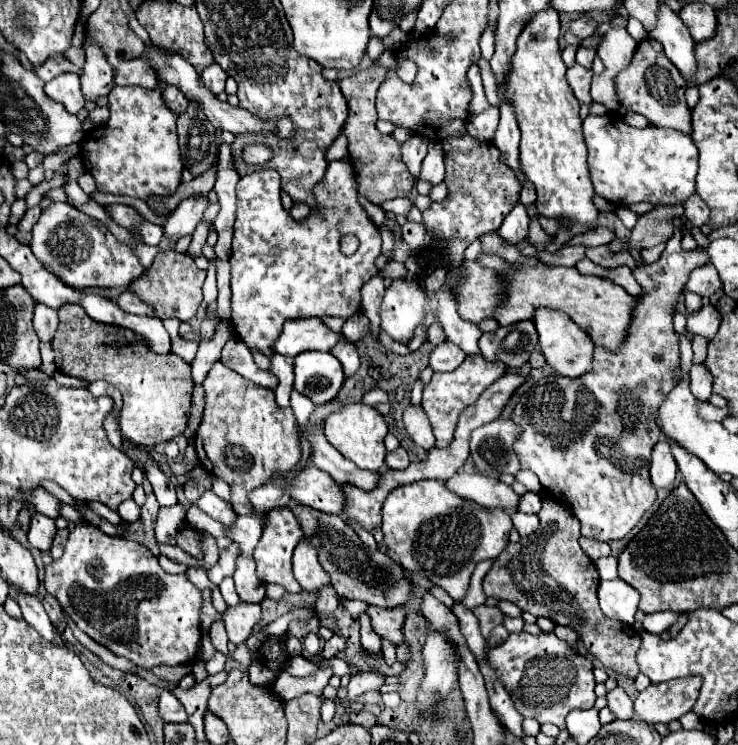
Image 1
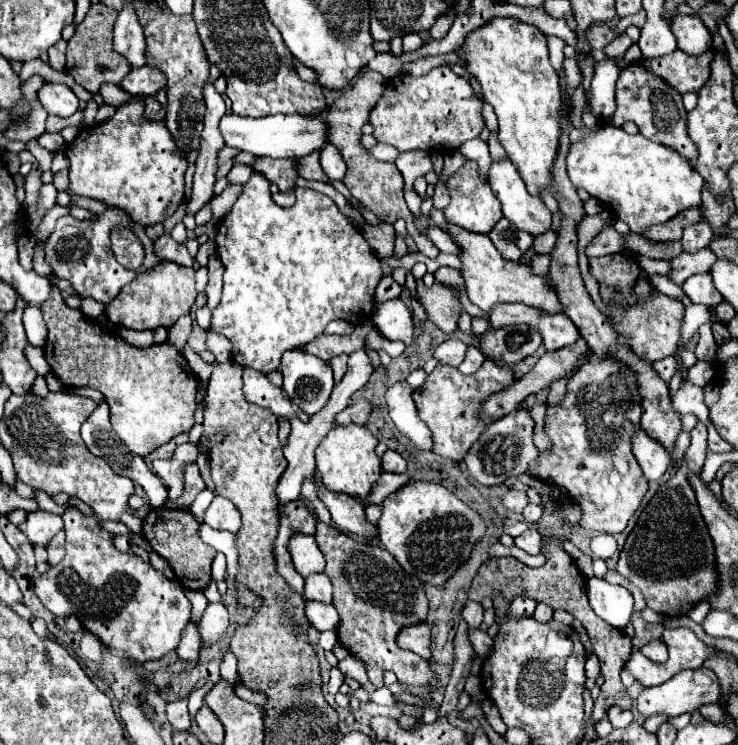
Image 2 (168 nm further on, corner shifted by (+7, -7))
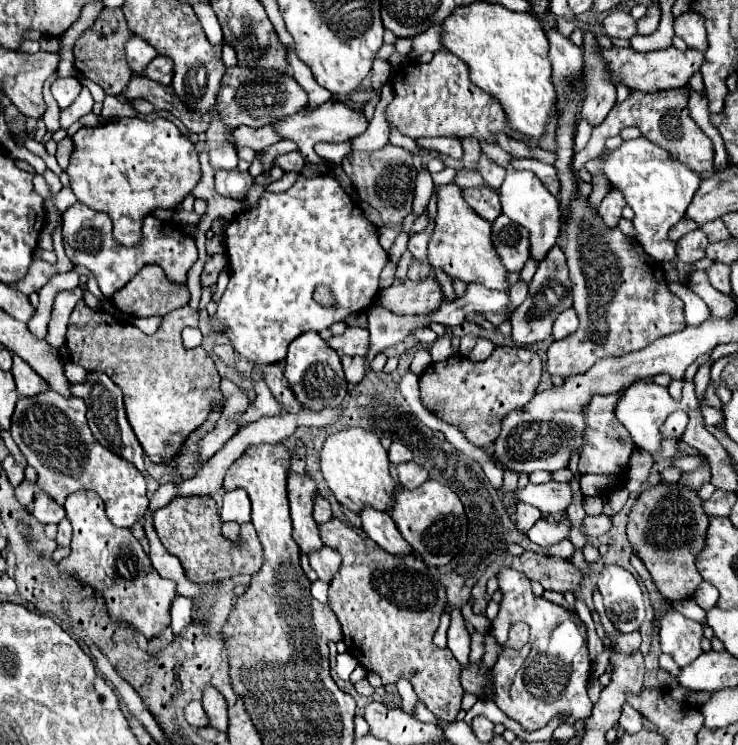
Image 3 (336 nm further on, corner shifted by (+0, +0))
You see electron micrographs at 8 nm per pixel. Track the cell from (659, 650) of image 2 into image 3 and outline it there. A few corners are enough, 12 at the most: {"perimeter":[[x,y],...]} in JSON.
{"perimeter":[[669,655],[659,656],[661,669],[678,678],[681,669]]}

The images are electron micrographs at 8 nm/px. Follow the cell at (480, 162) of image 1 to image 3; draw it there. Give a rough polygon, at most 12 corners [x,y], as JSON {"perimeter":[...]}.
{"perimeter":[[462,189],[464,199],[490,223],[502,213],[498,193]]}

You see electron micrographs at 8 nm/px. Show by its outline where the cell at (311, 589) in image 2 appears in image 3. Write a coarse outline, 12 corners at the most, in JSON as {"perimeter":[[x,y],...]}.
{"perimeter":[[320,547],[308,555],[310,567],[326,583],[340,569],[340,553]]}

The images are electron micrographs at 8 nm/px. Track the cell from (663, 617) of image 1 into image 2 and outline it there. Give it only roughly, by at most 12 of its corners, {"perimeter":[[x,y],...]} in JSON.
{"perimeter":[[707,600],[696,604],[687,616],[694,622],[702,624],[711,610]]}

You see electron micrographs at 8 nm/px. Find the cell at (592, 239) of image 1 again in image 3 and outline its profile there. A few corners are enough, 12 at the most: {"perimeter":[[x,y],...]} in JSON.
{"perimeter":[[517,282],[510,288],[511,315],[526,299],[528,283]]}

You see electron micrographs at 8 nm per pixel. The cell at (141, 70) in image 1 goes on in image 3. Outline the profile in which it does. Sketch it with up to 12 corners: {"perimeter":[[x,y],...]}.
{"perimeter":[[158,55],[148,65],[148,79],[170,85],[172,59]]}

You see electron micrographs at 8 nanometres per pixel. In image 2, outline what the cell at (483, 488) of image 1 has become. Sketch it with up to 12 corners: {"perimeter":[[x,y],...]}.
{"perimeter":[[509,490],[501,504],[509,512],[521,512],[527,506],[525,492]]}

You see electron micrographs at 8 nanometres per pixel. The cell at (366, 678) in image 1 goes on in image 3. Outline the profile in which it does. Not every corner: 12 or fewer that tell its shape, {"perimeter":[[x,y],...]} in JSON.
{"perimeter":[[346,523],[318,525],[342,555],[330,581],[348,653],[412,683],[442,721],[464,689],[432,637],[446,589]]}

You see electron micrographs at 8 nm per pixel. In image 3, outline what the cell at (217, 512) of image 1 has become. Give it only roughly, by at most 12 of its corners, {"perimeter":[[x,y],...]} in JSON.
{"perimeter":[[242,489],[226,491],[222,521],[248,523],[250,499]]}

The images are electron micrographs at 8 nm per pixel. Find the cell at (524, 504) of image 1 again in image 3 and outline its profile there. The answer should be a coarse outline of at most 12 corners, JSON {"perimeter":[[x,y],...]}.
{"perimeter":[[518,503],[516,525],[526,533],[542,513],[528,503]]}

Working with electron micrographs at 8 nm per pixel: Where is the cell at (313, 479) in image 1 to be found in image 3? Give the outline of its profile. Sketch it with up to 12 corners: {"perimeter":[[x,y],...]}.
{"perimeter":[[364,509],[362,529],[384,551],[412,555],[388,513]]}

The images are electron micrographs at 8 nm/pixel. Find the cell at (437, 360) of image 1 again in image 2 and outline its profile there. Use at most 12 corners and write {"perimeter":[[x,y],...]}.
{"perimeter":[[461,340],[437,346],[433,358],[439,364],[457,368],[467,350]]}

